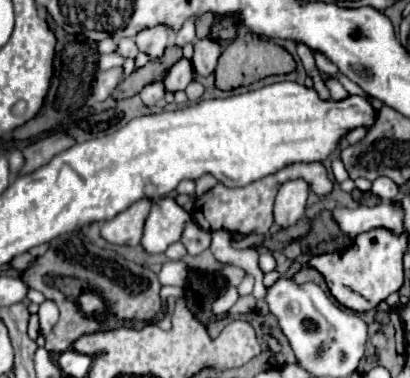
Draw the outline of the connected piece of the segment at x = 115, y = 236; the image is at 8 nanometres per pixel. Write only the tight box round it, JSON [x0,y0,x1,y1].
[100,198,152,246]

